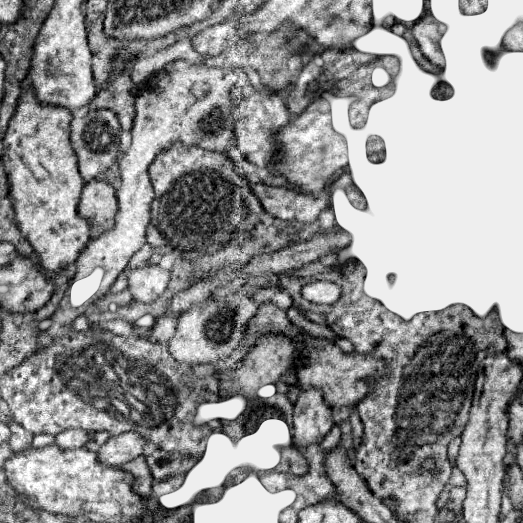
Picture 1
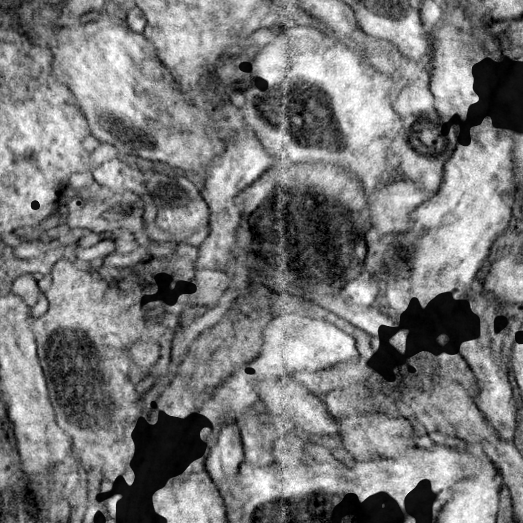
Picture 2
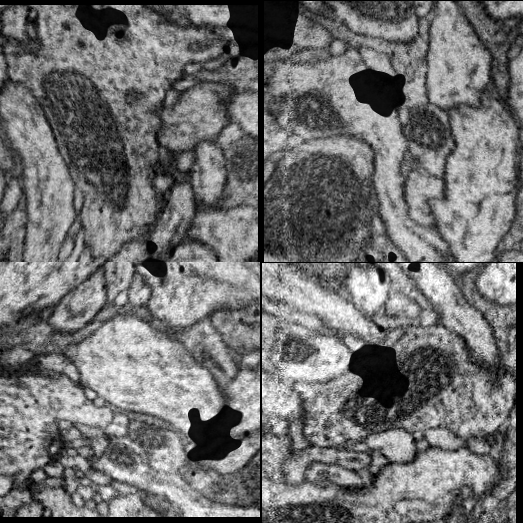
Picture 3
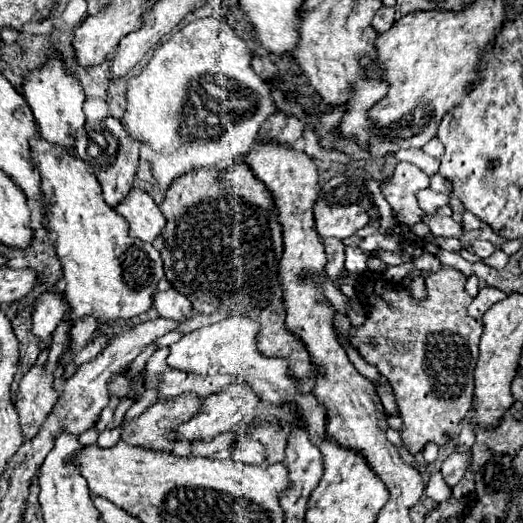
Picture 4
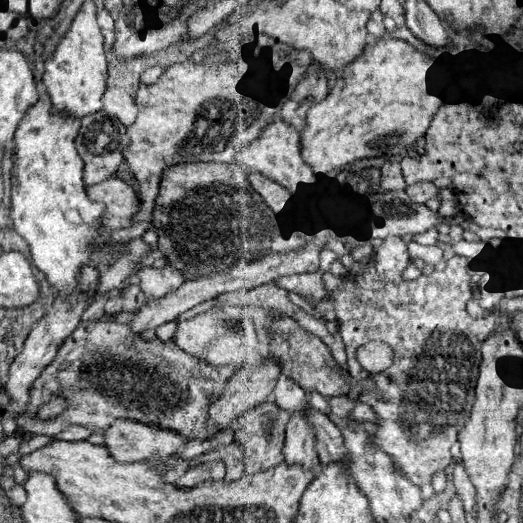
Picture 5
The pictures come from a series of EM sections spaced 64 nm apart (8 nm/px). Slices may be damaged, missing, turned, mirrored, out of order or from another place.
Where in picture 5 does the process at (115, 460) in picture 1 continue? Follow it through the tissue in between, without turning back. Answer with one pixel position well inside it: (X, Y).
(131, 442)

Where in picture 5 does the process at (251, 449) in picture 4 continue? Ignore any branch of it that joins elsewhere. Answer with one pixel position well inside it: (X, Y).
(235, 459)

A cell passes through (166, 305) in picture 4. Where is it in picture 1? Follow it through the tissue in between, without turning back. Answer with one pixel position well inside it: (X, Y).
(146, 284)

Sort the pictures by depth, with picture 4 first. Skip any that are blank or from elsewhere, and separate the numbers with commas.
4, 2, 5, 3, 1

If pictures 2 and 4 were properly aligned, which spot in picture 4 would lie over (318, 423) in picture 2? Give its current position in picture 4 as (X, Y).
(205, 423)

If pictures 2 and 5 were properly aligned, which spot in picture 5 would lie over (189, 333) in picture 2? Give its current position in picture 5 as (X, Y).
(328, 338)

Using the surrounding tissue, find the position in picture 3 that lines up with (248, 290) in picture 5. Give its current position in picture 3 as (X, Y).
(276, 309)

